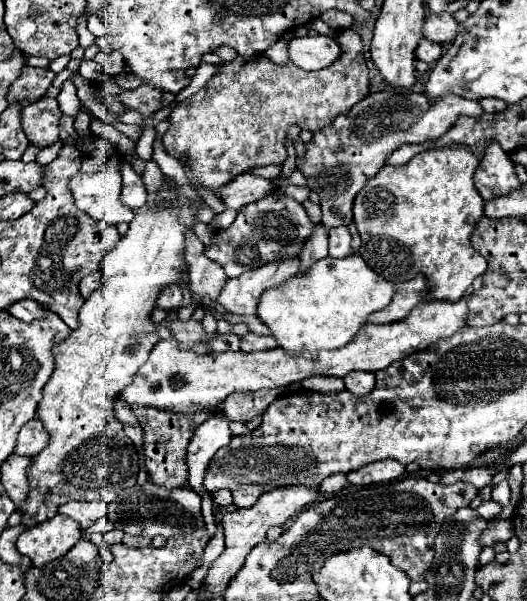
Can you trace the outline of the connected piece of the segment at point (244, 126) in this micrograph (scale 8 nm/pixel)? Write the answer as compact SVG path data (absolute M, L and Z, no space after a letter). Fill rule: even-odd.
M351 28L341 30L338 34L337 41L339 42L342 53L341 56L333 62L330 66L326 67L325 70L315 70L315 72L305 72L301 68L297 68L293 62L287 62L285 66L279 66L275 64L273 60L269 60L265 54L255 54L251 58L247 56L237 56L235 60L229 60L229 62L221 62L217 64L217 74L193 96L189 96L187 100L179 102L171 114L169 114L169 130L163 134L163 148L167 154L175 156L181 164L183 164L183 170L187 174L187 180L191 184L191 188L201 194L201 188L205 190L211 190L213 194L217 194L225 184L229 184L231 180L235 180L239 174L247 172L249 168L259 168L259 166L267 166L267 164L283 164L285 158L287 158L287 146L285 146L285 134L291 126L299 126L301 130L311 130L311 132L319 132L321 128L325 128L327 124L331 124L337 116L341 114L347 114L357 102L361 102L367 94L369 94L369 76L367 76L367 66L365 66L365 58L363 58L363 44L360 36L353 31Z

